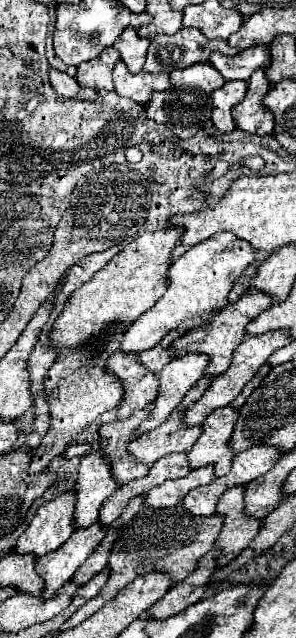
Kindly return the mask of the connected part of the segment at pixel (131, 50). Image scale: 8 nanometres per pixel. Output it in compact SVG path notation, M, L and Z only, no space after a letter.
M125 28L123 34L115 40L113 48L121 52L121 60L127 64L131 74L139 74L143 70L149 42L149 38L139 38L135 28Z

